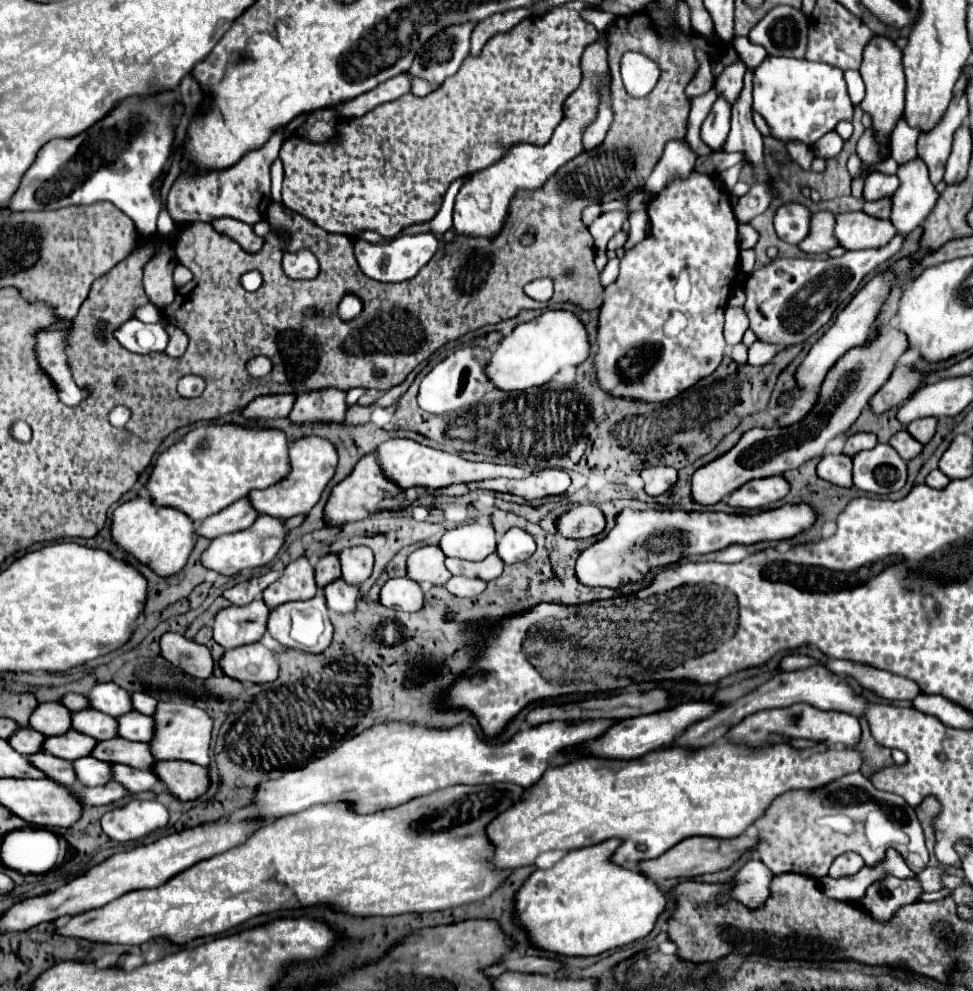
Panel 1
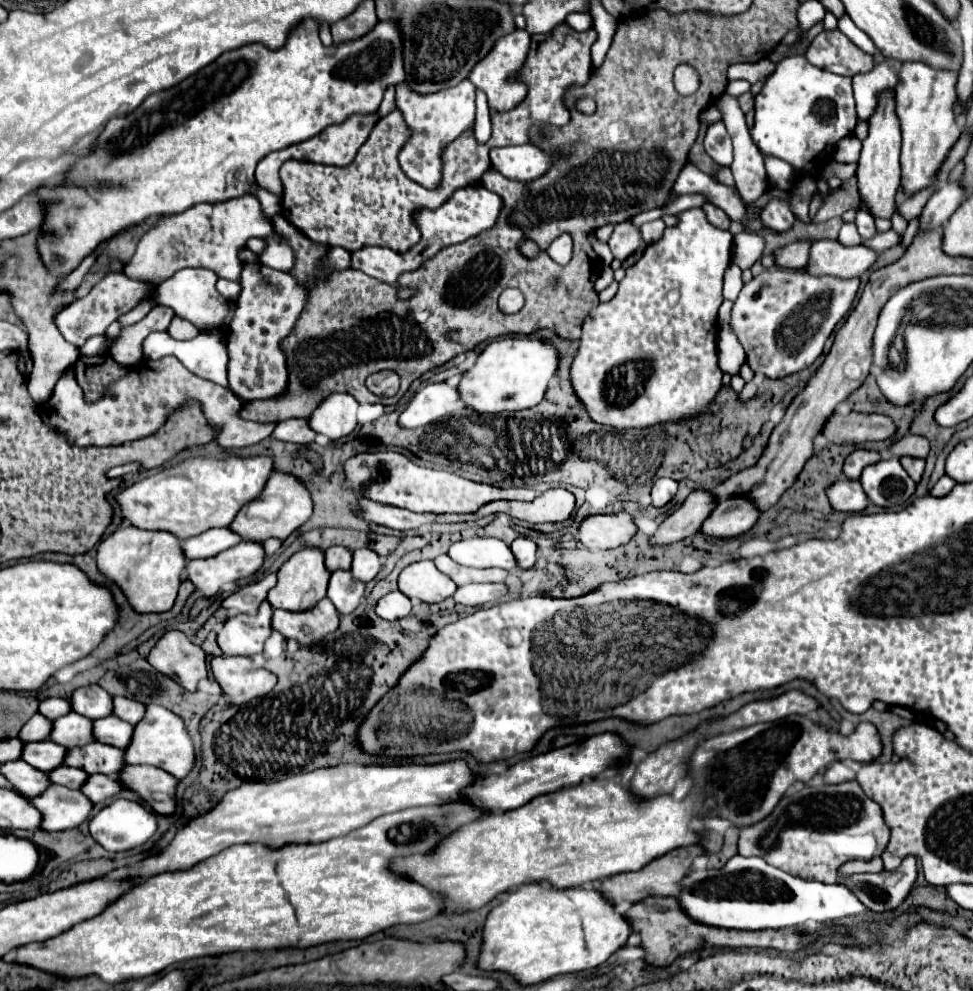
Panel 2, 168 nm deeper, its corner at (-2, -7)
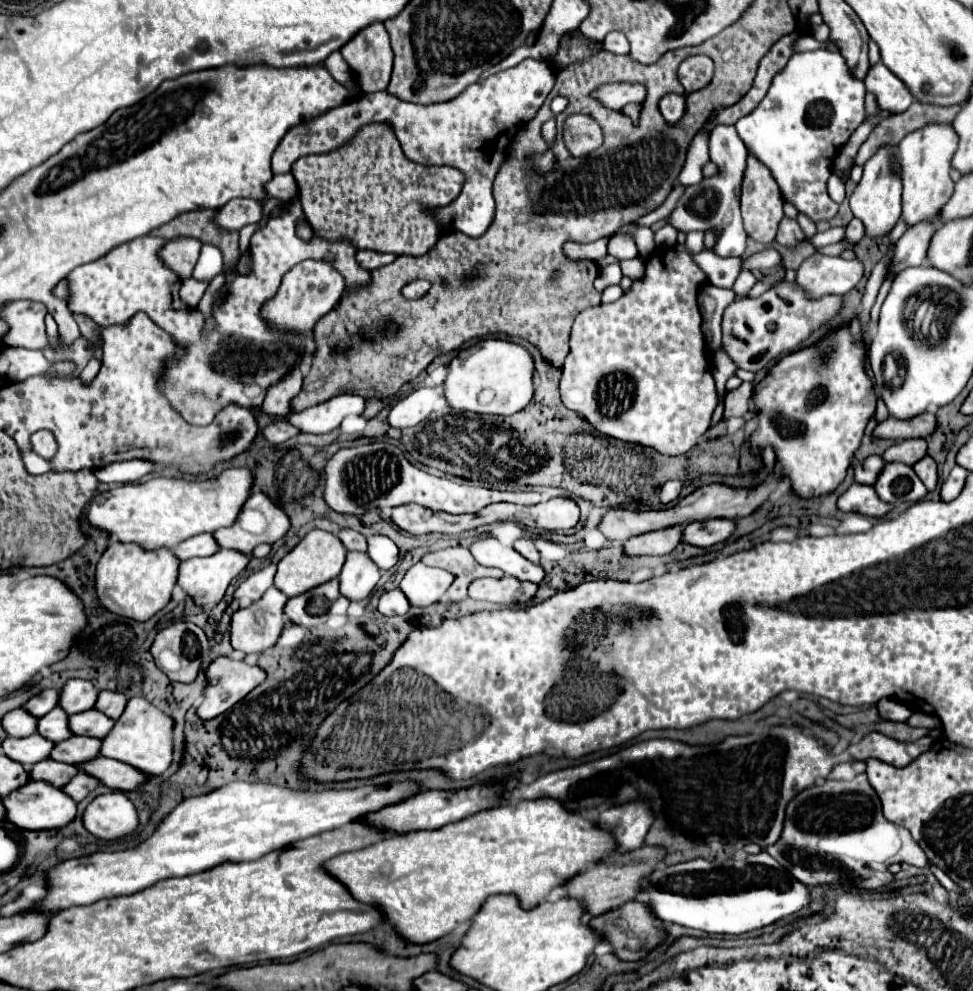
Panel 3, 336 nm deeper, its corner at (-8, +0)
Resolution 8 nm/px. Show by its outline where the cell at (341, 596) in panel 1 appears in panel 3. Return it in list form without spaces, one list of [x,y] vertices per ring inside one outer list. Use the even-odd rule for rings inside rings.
[[[347,552],[347,560],[339,574],[339,590],[349,600],[365,600],[377,586],[381,574],[367,554]]]

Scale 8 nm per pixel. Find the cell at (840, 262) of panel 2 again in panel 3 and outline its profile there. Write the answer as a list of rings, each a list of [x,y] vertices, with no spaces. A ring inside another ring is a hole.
[[[813,252],[797,270],[797,282],[811,298],[823,294],[847,294],[863,276],[863,262],[859,258],[847,260],[841,256],[827,256]]]

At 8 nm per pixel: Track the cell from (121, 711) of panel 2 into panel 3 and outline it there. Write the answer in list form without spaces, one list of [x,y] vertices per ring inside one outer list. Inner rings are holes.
[[[103,690],[101,694],[99,694],[99,702],[95,704],[95,708],[97,710],[101,710],[101,712],[105,712],[109,718],[119,718],[121,714],[123,714],[123,710],[125,710],[125,706],[127,706],[127,696],[125,694],[121,694],[121,692],[111,692],[111,690]]]

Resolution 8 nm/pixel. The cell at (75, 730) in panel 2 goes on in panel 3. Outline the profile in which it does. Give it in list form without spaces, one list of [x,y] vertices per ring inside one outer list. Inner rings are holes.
[[[59,708],[51,710],[43,718],[39,718],[39,730],[37,732],[51,742],[63,742],[63,740],[71,738],[73,732],[69,728],[69,714],[65,710],[59,710]]]

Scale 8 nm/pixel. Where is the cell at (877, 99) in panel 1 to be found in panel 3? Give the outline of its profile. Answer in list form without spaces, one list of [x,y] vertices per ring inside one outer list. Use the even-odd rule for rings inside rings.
[[[881,146],[863,166],[863,178],[849,198],[851,210],[857,218],[863,218],[867,226],[867,236],[885,236],[901,218],[901,176],[893,166],[895,150],[893,146]]]

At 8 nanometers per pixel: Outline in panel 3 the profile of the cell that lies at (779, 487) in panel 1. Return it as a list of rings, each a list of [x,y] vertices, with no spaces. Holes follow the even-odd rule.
[[[711,518],[707,522],[691,522],[691,526],[685,526],[683,530],[683,542],[709,548],[713,544],[725,542],[735,532],[735,528],[737,528],[735,520],[729,520],[729,518]]]

